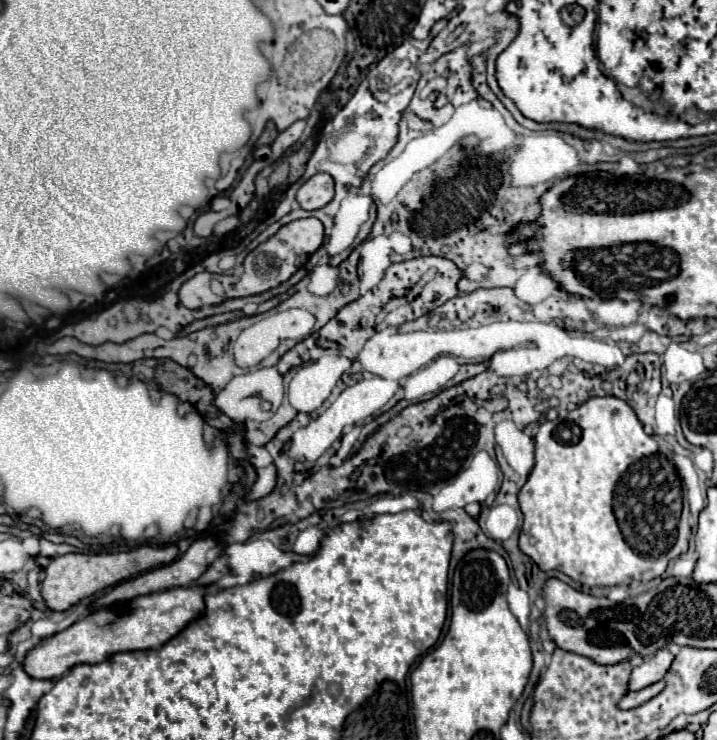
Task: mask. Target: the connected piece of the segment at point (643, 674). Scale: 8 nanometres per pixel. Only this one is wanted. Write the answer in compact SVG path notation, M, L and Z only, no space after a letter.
M664 648L664 650L658 650L654 654L654 658L646 660L642 666L636 666L632 670L632 676L630 676L630 690L642 690L642 688L662 680L672 658L674 656Z

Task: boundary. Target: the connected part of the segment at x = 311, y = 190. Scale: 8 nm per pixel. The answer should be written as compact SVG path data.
M316 174L296 194L296 200L304 210L324 208L334 198L334 178L330 174Z

